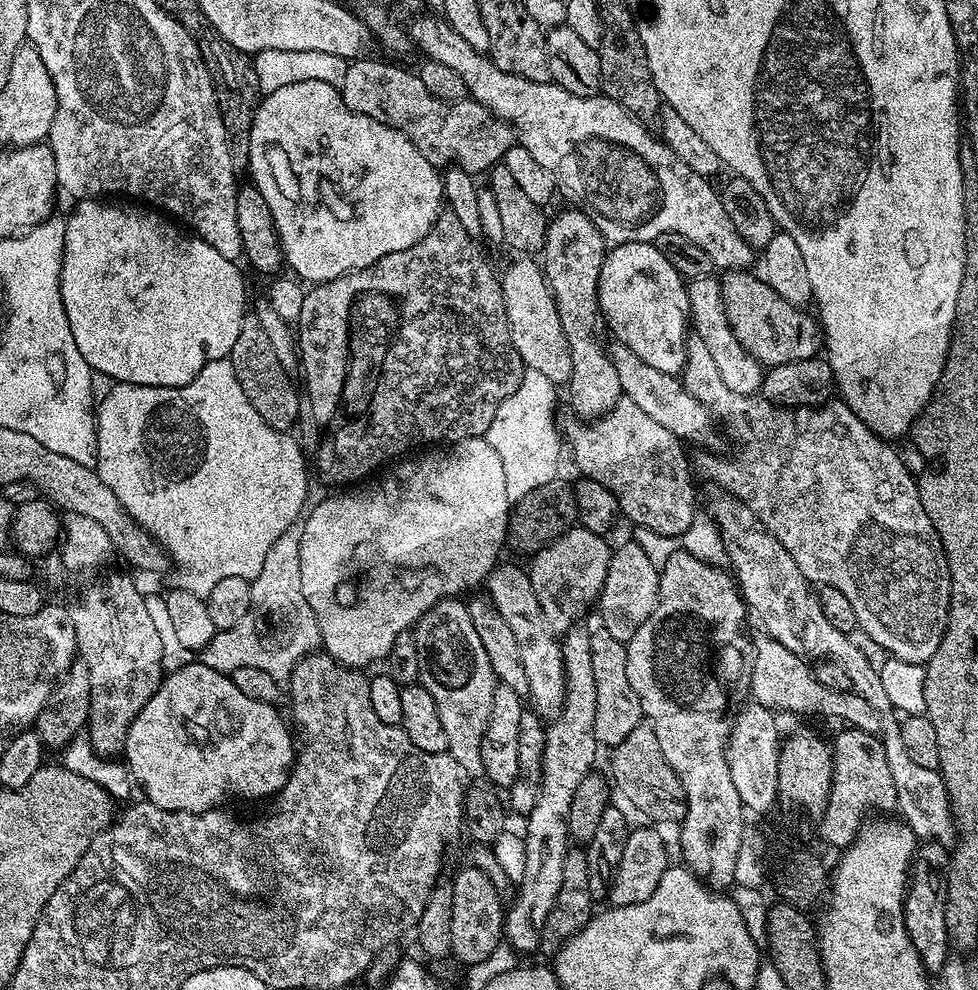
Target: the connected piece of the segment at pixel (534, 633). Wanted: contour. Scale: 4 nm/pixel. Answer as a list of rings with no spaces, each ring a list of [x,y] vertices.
[[[506,562],[493,568],[492,575],[486,581],[486,595],[492,604],[506,618],[514,638],[518,641],[522,654],[522,667],[526,670],[528,683],[527,699],[532,700],[531,707],[537,716],[545,722],[557,720],[564,705],[566,678],[562,662],[561,641],[557,639],[546,618],[542,606],[538,606],[538,594],[534,594],[531,575],[515,563]]]

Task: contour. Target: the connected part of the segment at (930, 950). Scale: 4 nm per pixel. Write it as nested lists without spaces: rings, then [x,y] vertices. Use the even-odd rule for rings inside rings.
[[[928,842],[919,849],[910,869],[908,887],[904,893],[904,925],[908,940],[918,954],[924,971],[943,973],[944,964],[950,959],[950,945],[946,934],[946,852],[936,842]]]

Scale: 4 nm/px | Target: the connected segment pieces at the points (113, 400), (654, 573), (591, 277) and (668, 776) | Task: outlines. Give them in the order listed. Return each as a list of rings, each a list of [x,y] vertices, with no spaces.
[[[231,359],[212,360],[196,377],[186,386],[181,388],[151,388],[141,384],[122,384],[119,382],[111,385],[112,389],[104,396],[104,401],[99,401],[96,412],[96,466],[102,482],[114,492],[114,498],[122,502],[128,511],[128,516],[143,526],[147,532],[156,539],[157,544],[168,553],[174,561],[176,568],[175,587],[190,590],[190,594],[198,594],[207,598],[210,590],[222,582],[222,578],[246,578],[252,581],[262,570],[264,555],[282,538],[287,528],[293,527],[301,519],[302,513],[308,504],[308,490],[310,479],[310,464],[304,461],[304,452],[300,449],[298,441],[288,432],[279,432],[266,422],[250,406],[246,394],[242,394],[242,386],[238,386],[238,378],[234,374]]]
[[[628,542],[620,549],[617,547],[610,558],[606,582],[598,601],[603,631],[625,642],[634,638],[638,626],[650,618],[659,597],[660,569],[650,562],[650,558],[646,558],[646,550],[634,542]]]
[[[568,207],[560,210],[560,213],[549,219],[546,230],[546,242],[542,253],[542,267],[544,276],[548,279],[548,289],[552,292],[552,297],[558,310],[558,318],[562,322],[562,334],[566,334],[568,339],[568,349],[570,350],[570,366],[572,373],[566,385],[568,400],[572,403],[572,408],[577,417],[585,422],[596,420],[604,416],[614,407],[621,398],[620,383],[618,382],[618,370],[614,370],[609,349],[604,348],[600,339],[606,336],[606,325],[604,315],[600,312],[600,302],[598,300],[598,278],[602,270],[605,249],[600,245],[599,236],[596,236],[595,229],[584,220],[582,216],[571,213]]]
[[[641,722],[638,726],[634,726],[634,730],[630,730],[630,734],[626,734],[626,738],[622,738],[622,742],[615,744],[611,752],[613,780],[611,783],[614,788],[614,783],[616,783],[621,798],[625,800],[623,803],[625,805],[633,804],[648,819],[645,821],[651,822],[653,825],[679,825],[688,809],[686,806],[686,790],[682,790],[682,782],[678,778],[678,774],[674,774],[674,770],[670,770],[670,762],[666,762],[666,758],[662,754],[662,746],[658,746],[658,734],[654,734],[651,724]]]

